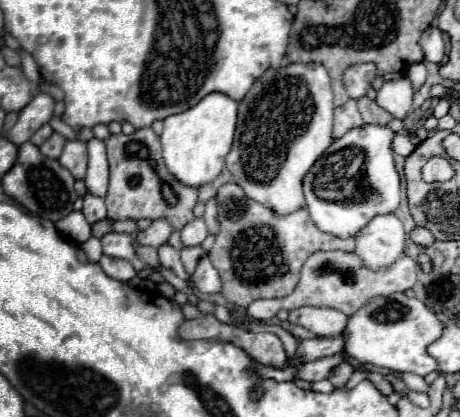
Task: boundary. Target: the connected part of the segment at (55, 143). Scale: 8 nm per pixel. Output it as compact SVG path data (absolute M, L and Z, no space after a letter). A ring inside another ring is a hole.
M53 131L53 135L39 147L41 149L41 153L43 155L49 155L51 159L59 159L59 155L61 155L61 151L63 151L63 147L65 147L65 137L63 135L59 135L59 133L55 133Z

